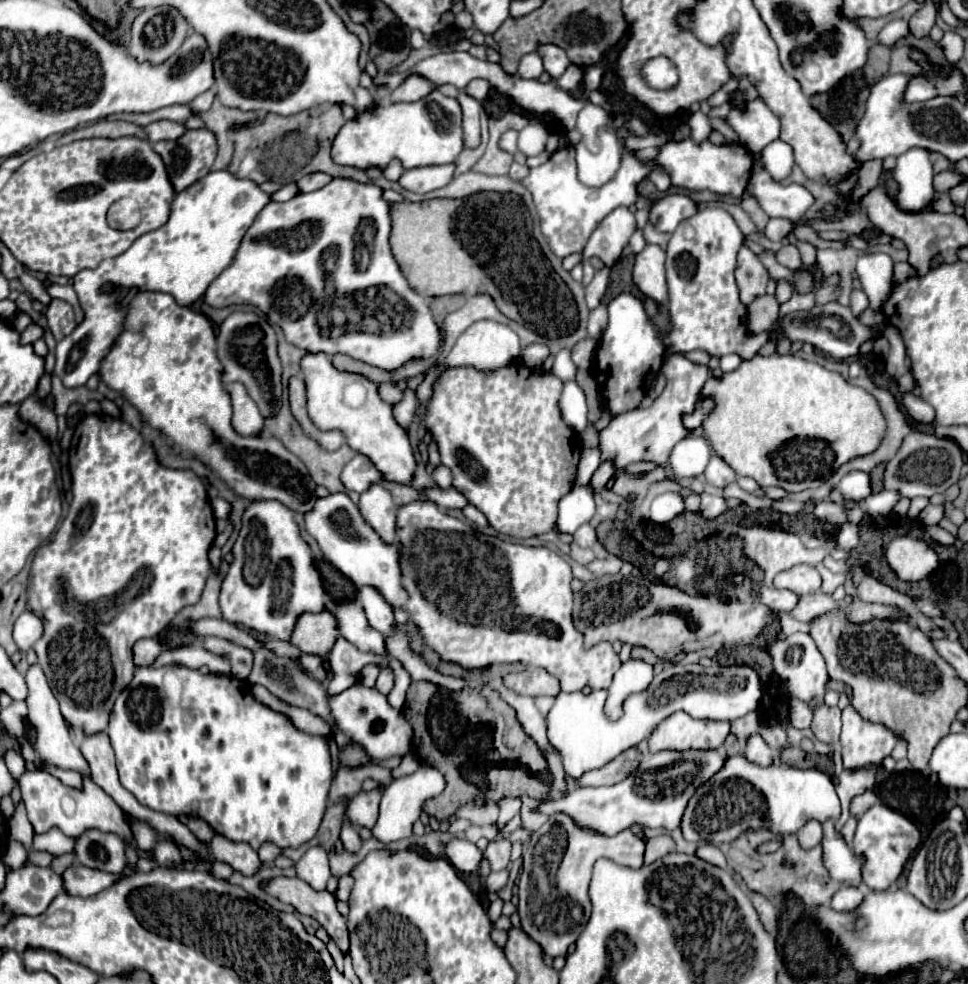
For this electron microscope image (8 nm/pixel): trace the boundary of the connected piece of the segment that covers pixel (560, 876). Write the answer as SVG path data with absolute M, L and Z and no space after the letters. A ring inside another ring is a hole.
M554 813L538 831L532 833L530 847L524 853L524 867L518 883L518 911L522 929L550 955L566 955L568 947L578 939L590 919L588 883L596 859L606 857L622 867L640 869L644 865L644 841L630 829L618 835L604 835L588 827L580 827L566 813ZM560 861L554 877L554 863Z

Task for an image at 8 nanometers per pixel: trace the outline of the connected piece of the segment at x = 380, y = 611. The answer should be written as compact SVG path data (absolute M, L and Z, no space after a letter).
M360 587L358 589L358 601L362 603L366 617L374 629L378 629L382 635L390 635L394 625L394 609L392 605L380 595L376 587Z

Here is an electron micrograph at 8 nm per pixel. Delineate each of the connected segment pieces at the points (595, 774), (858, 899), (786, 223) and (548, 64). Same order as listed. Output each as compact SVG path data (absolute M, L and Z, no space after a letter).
M626 749L622 755L614 757L604 767L582 773L578 779L574 779L574 783L576 787L602 787L620 783L622 779L626 779L626 775L632 775L636 771L640 759L642 755L636 749Z
M842 887L840 891L834 893L830 907L834 911L854 911L854 907L858 907L858 903L862 903L864 893L856 887Z
M770 219L764 229L764 235L772 241L782 241L784 237L788 237L794 231L794 227L796 225L790 219Z
M546 43L546 45L538 45L536 53L542 57L544 61L544 69L556 79L564 73L564 69L570 65L570 59L566 57L566 53L558 47L558 45L552 45L552 43Z

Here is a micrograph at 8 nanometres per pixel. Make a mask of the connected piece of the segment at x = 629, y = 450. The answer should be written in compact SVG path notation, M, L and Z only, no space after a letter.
M668 355L664 359L660 373L666 377L666 387L648 409L632 409L622 415L616 415L610 421L610 425L600 431L602 461L614 459L614 465L618 471L624 471L630 463L636 463L636 461L650 461L654 465L664 465L672 447L680 439L684 439L690 433L702 435L702 429L686 429L682 419L684 415L690 415L694 411L698 391L702 389L702 383L708 379L710 369L706 365L692 363L686 357Z

